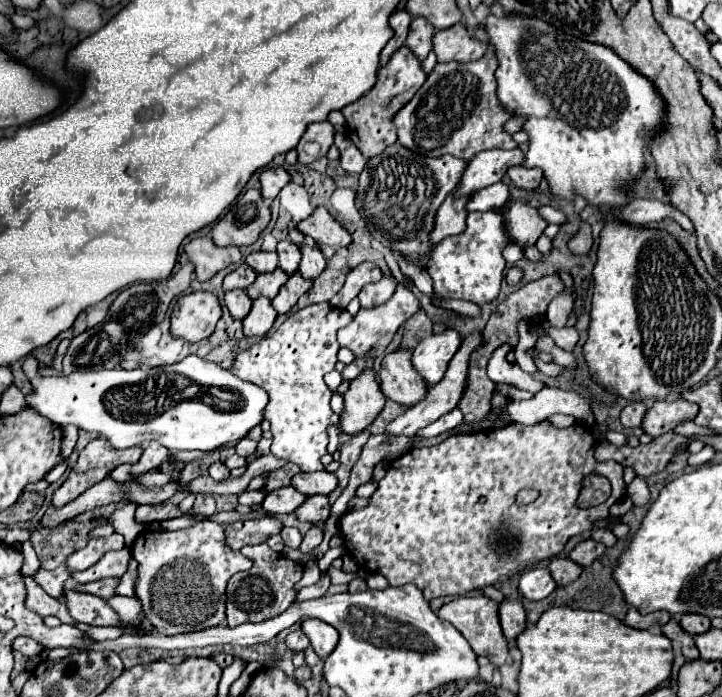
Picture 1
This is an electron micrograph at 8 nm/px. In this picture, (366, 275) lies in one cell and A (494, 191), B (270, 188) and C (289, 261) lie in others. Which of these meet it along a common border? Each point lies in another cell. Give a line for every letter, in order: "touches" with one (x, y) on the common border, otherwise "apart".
A: apart
B: apart
C: apart

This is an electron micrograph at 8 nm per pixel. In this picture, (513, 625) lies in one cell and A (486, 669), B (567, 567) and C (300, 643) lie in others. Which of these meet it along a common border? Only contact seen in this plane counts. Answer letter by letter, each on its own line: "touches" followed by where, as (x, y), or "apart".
A: apart
B: apart
C: apart

